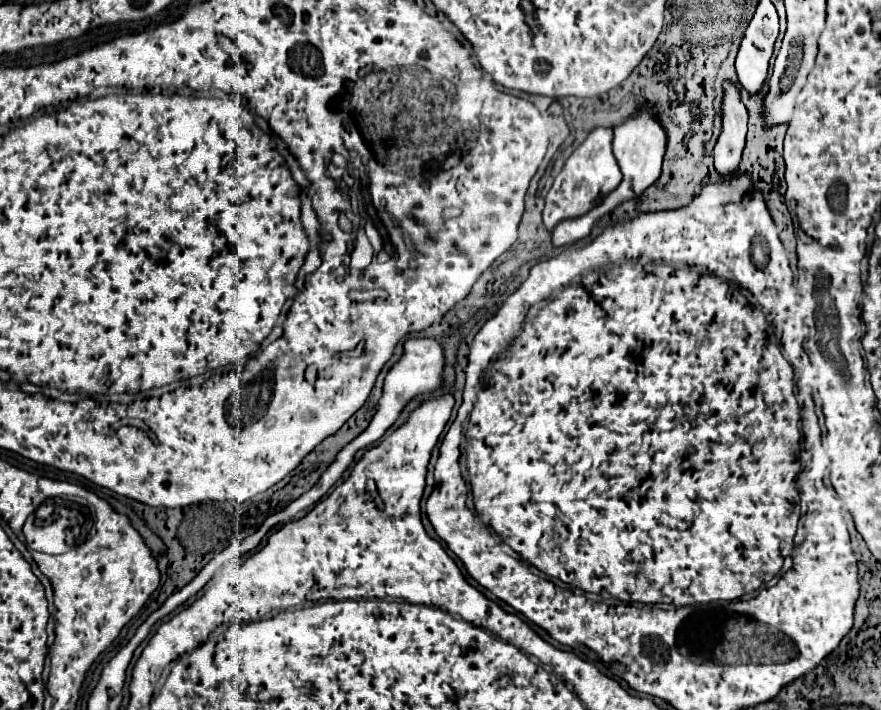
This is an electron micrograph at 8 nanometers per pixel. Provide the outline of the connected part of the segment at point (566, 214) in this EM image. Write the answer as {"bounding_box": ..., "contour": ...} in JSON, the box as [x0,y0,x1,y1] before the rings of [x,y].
{"bounding_box":[542,127,622,231],"contour":[[[598,127],[586,141],[568,157],[564,169],[554,179],[552,189],[546,195],[546,207],[542,211],[542,221],[548,231],[552,231],[560,221],[576,219],[586,215],[594,205],[598,205],[608,193],[612,193],[622,181],[616,157],[612,155],[612,129]]]}

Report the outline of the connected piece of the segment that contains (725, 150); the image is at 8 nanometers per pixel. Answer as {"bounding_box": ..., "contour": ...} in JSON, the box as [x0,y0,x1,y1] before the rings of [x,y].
{"bounding_box":[714,83,748,177],"contour":[[[724,83],[724,115],[722,133],[714,147],[714,167],[718,175],[732,177],[738,173],[742,159],[746,131],[748,131],[748,111],[740,101],[740,93],[732,83]]]}

